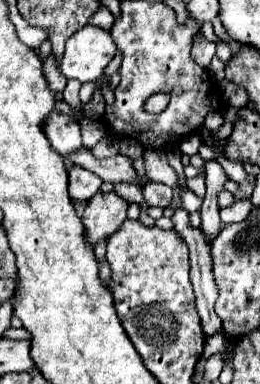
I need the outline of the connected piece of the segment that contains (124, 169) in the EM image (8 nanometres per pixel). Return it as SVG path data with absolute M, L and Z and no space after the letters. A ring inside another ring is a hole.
M81 149L79 153L71 153L71 157L67 157L67 165L79 165L87 171L97 173L103 181L123 181L123 183L131 183L135 181L137 185L145 185L147 179L135 179L135 169L133 169L133 161L129 157L123 155L115 155L109 159L97 159L93 157L91 149Z

